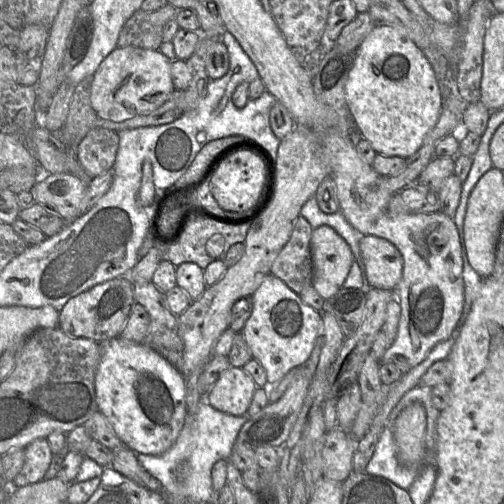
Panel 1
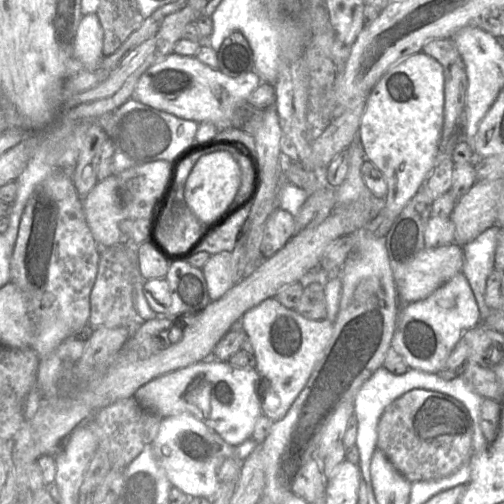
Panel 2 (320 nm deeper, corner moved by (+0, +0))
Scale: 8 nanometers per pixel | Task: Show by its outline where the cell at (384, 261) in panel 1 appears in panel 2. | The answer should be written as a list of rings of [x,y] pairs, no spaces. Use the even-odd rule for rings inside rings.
[[[456,242],[442,247],[423,249],[410,263],[405,279],[399,285],[399,302],[411,303],[427,298],[456,274],[463,272],[463,264],[463,246]]]

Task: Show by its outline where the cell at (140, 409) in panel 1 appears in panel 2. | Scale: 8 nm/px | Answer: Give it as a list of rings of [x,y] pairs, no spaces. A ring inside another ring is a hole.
[[[187,413],[162,418],[151,446],[172,486],[190,498],[204,497],[211,502],[223,484],[239,479],[244,461],[236,456],[236,446],[226,443],[203,421]]]

